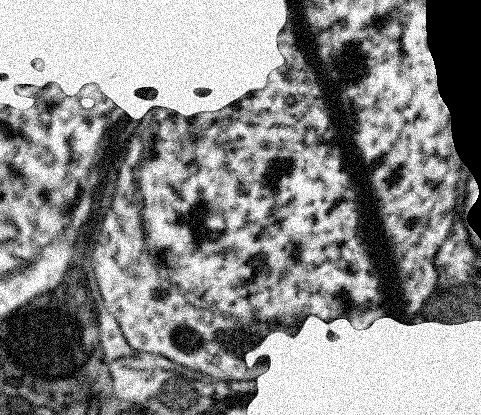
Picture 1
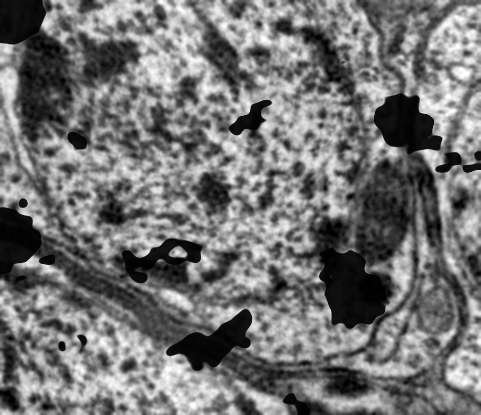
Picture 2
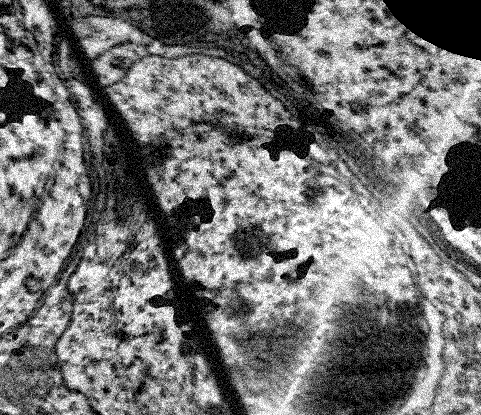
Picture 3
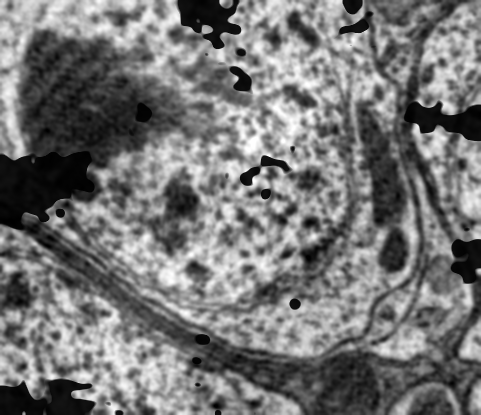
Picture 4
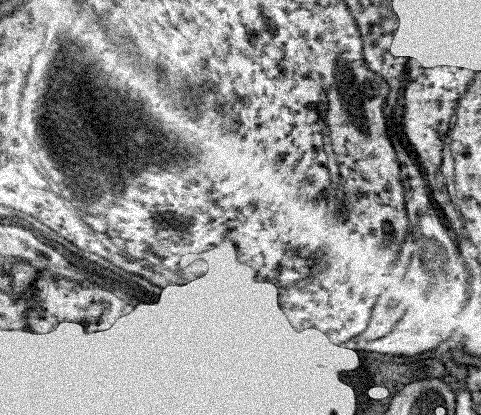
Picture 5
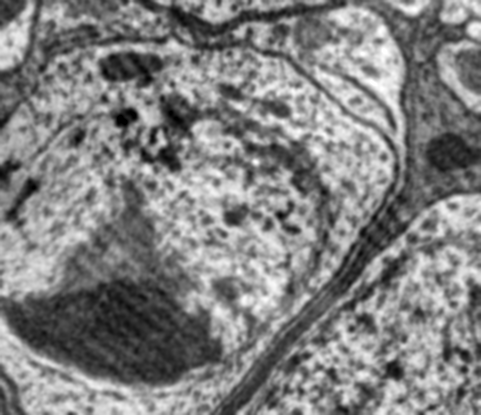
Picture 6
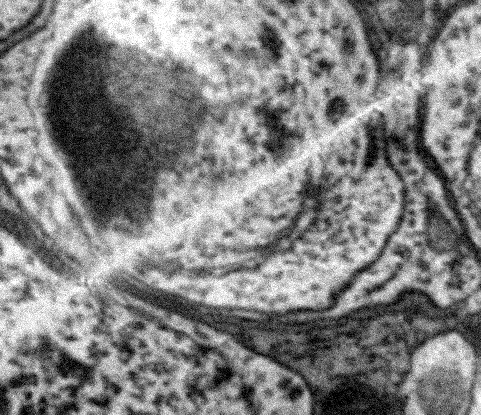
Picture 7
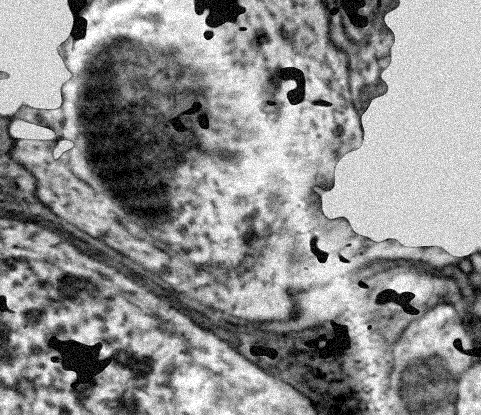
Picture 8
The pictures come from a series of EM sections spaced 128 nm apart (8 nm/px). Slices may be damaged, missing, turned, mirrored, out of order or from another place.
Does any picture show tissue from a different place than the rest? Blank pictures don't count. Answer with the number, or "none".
none

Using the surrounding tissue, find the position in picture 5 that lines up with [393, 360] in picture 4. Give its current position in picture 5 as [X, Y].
[391, 367]

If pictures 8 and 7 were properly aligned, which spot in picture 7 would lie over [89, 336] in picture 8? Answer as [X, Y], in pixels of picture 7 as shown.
[87, 334]

